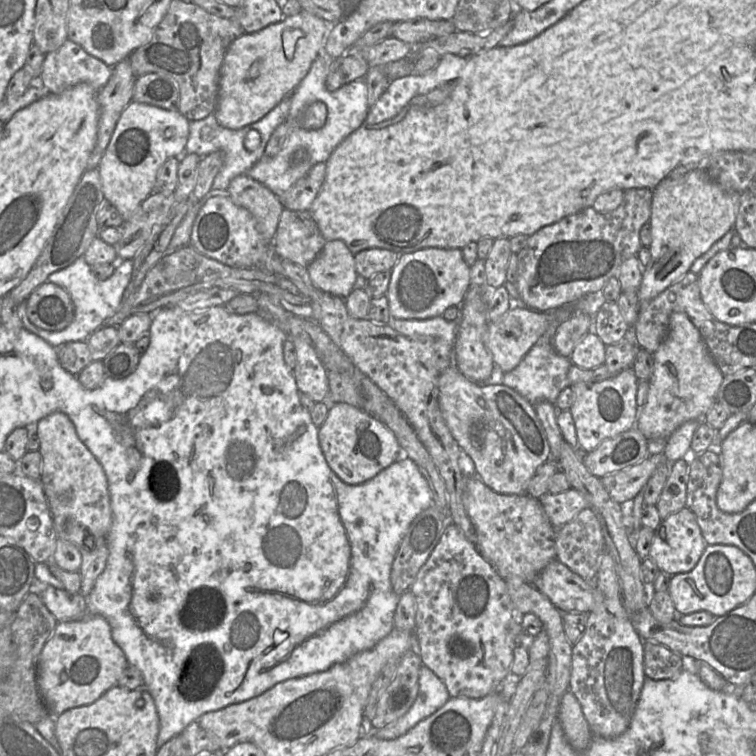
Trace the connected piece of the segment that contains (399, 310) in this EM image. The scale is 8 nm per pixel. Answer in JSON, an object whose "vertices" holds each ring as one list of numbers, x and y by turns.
{"vertices":[[429,247,400,254,397,263,391,269,391,277,386,292,391,318,429,319,441,316,451,307,462,303,470,285,470,267,463,260,460,249]]}

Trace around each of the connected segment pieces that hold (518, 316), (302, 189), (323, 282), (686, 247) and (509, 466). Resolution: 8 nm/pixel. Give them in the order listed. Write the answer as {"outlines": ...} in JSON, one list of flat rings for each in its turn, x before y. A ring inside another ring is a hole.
{"outlines":[[[526,307,510,308,495,322,489,322,486,347,496,369,501,373,513,370,553,321,554,312,537,312]],[[326,163,314,164,308,173,278,197,282,206,290,210,308,210,318,195,326,176]],[[339,239,327,241,306,269,315,288,342,298,354,289,358,275,354,254]],[[699,170,683,175,672,172,652,190,652,194,652,241,648,247,651,260,642,273,641,285,637,290,639,302,650,301,679,281,698,257,734,229,740,201,739,193,724,190]],[[453,349,451,365,438,380,438,404,451,435,472,459,481,481,500,494,525,494,536,469,550,459,550,446,534,405,502,384,469,381,456,368]]]}

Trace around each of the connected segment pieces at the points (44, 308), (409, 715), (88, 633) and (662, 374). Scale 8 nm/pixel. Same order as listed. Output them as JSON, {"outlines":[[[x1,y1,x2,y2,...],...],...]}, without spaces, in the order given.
{"outlines":[[[46,281,27,298,26,315,37,328,61,331,73,321,74,304,65,289]],[[424,665,420,668,418,684,418,694,410,709,388,726,381,729,371,729,370,734,380,739,398,738,436,712,450,698,443,681]],[[89,613,80,620,58,622,37,664,38,688,49,716,57,717,72,708,95,702,117,685,128,666,125,653,113,640,111,627,103,617]],[[684,312,669,317,666,338,654,352,654,369,649,380,646,403,640,409,636,428,650,439,667,439,689,420,704,419,717,401,724,375,711,356,699,330]]]}

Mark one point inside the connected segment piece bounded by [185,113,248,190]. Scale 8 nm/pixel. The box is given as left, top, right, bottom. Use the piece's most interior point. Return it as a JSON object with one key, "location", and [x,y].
{"location":[206,135]}

